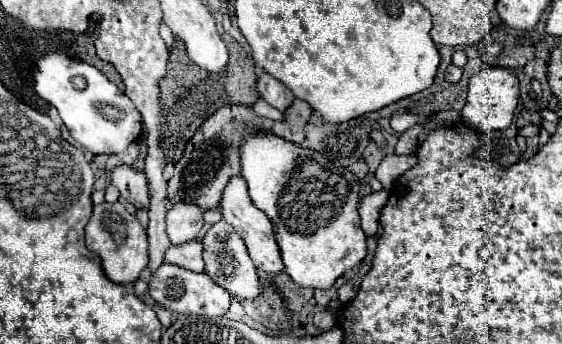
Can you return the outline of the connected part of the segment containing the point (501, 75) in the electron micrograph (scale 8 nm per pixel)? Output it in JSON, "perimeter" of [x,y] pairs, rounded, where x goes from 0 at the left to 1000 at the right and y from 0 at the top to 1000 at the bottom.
{"perimeter":[[[868,192],[854,215],[836,227],[836,267],[829,285],[829,308],[822,314],[822,355],[840,378],[865,384],[865,378],[897,378],[915,349],[915,320],[922,308],[922,227],[904,209],[900,198]]]}

